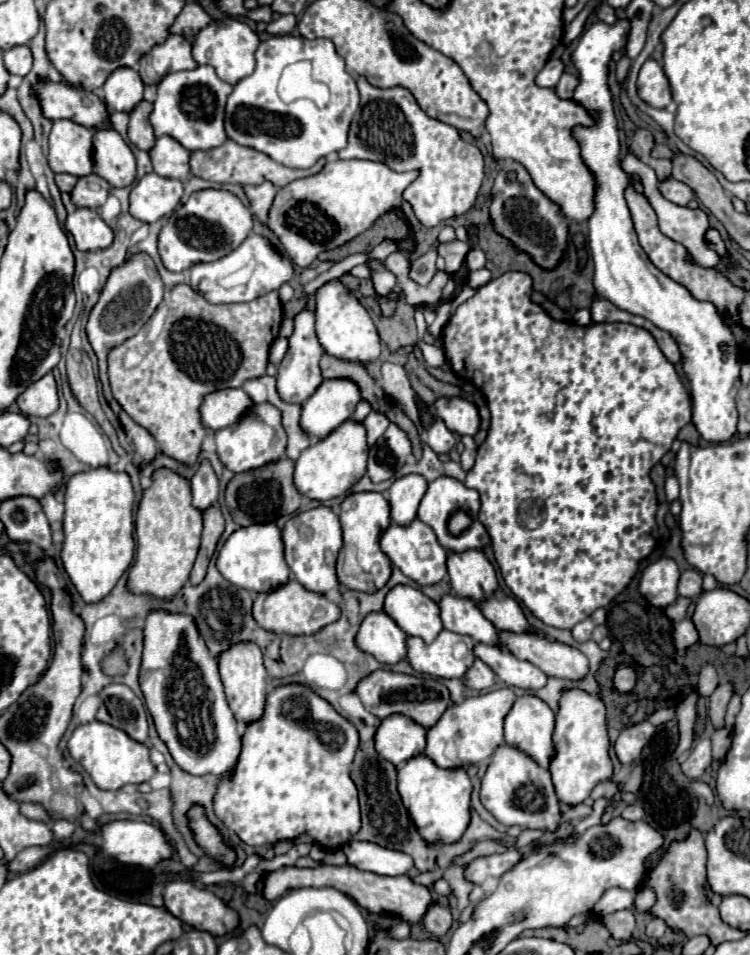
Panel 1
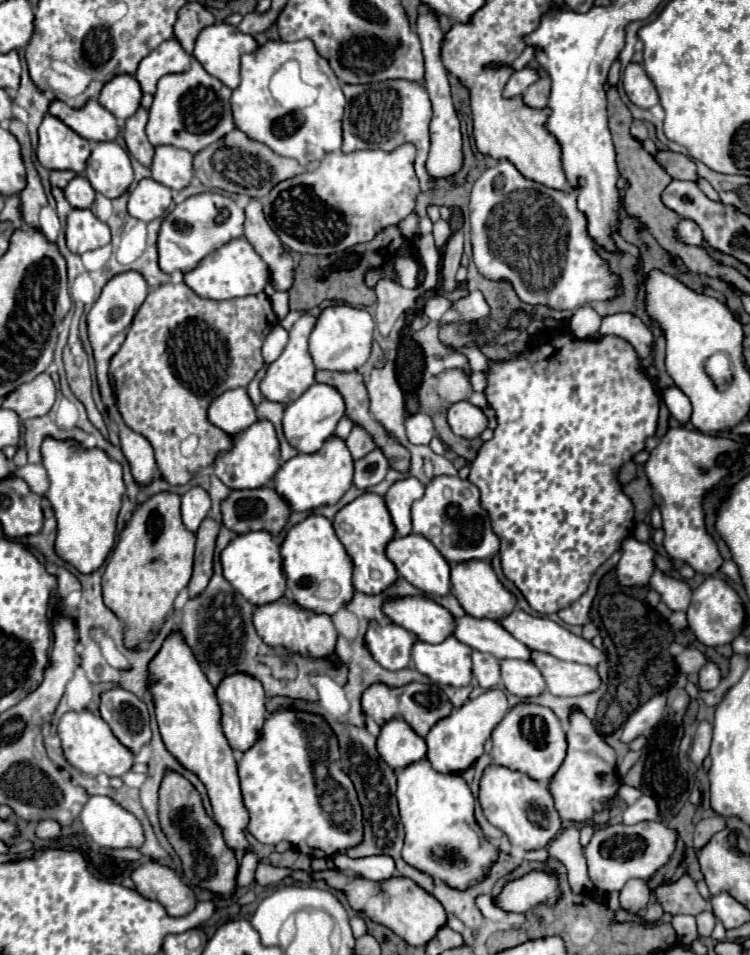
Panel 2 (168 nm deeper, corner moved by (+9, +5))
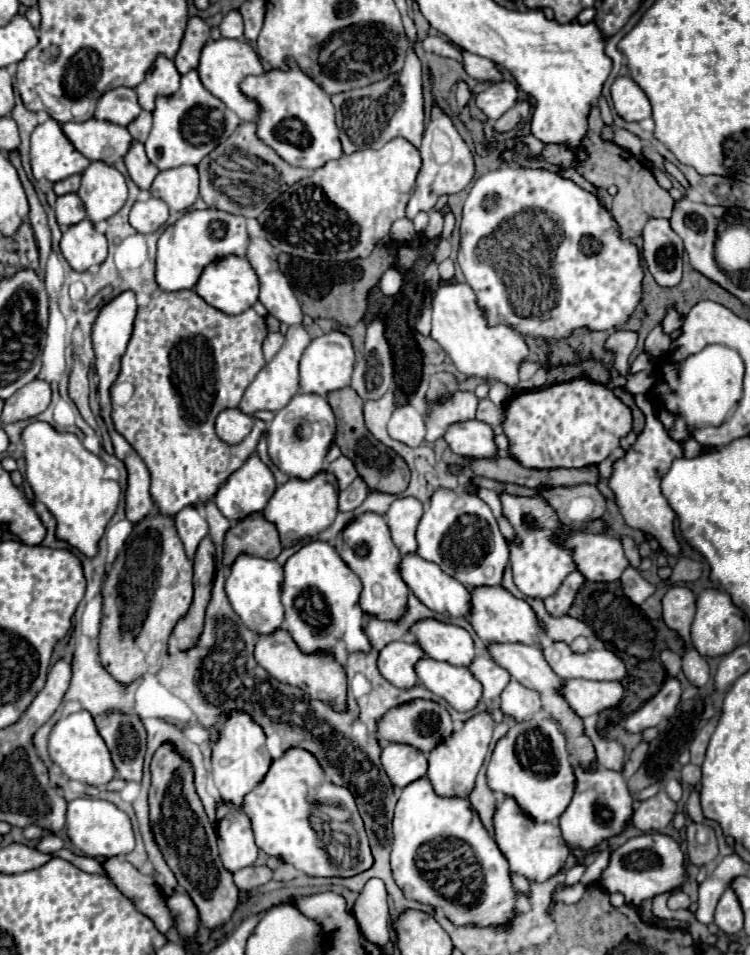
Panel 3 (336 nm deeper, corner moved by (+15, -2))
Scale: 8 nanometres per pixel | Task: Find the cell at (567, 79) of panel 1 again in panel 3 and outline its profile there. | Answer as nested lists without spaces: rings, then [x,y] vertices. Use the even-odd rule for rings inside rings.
[[[519,102],[519,104],[515,104],[513,108],[509,108],[509,110],[493,124],[493,128],[495,128],[497,132],[509,132],[509,130],[513,130],[519,122],[523,122],[527,116],[529,116],[529,104],[527,104],[527,102]]]

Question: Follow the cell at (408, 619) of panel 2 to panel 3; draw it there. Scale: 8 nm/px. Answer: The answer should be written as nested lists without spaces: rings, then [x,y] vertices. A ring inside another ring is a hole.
[[[421,620],[411,632],[417,636],[425,654],[433,660],[469,668],[475,658],[475,644],[465,628],[437,620]]]

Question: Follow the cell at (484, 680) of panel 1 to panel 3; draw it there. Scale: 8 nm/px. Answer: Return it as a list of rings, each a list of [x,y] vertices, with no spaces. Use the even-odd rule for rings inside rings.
[[[477,656],[477,660],[473,660],[469,670],[483,684],[483,700],[499,698],[499,694],[511,680],[509,672],[489,656]]]

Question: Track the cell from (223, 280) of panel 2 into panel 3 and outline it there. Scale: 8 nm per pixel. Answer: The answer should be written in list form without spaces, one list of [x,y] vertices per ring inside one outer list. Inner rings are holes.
[[[227,256],[227,258],[215,260],[213,264],[209,264],[209,268],[205,268],[205,272],[201,274],[201,280],[195,286],[195,292],[207,304],[211,304],[213,308],[221,310],[223,314],[235,316],[235,314],[241,314],[241,312],[249,310],[257,302],[257,292],[259,292],[257,274],[253,272],[253,268],[251,268],[247,258]]]

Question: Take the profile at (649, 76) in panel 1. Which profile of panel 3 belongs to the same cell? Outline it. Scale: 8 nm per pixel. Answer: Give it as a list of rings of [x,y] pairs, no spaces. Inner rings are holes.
[[[619,76],[611,84],[611,100],[617,114],[627,122],[641,122],[651,116],[651,104],[645,92],[627,76]]]

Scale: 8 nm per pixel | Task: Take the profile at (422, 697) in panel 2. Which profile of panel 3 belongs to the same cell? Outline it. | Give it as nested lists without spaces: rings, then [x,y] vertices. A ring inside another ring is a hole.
[[[413,700],[413,702],[401,704],[389,710],[379,724],[379,738],[387,742],[397,742],[397,744],[409,744],[425,754],[429,754],[435,746],[439,746],[445,738],[449,738],[451,732],[453,732],[453,722],[449,712],[431,700]]]

